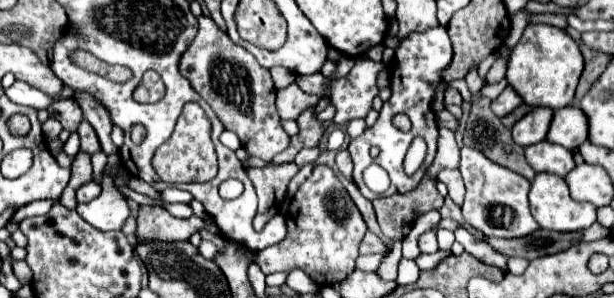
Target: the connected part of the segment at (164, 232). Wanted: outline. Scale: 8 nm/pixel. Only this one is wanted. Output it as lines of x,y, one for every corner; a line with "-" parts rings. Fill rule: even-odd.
140,207
136,219
136,241
138,243
152,243
152,241
188,241
192,233
206,229
208,233
216,235
218,229
198,217
190,219
176,219
166,209
160,207

